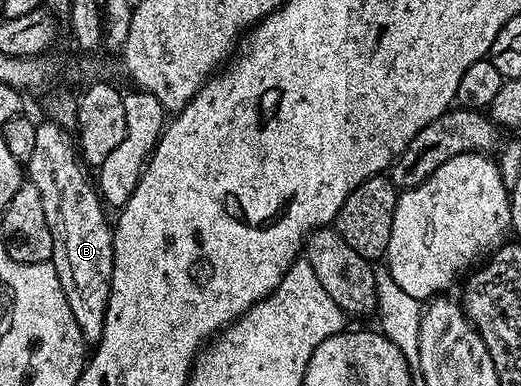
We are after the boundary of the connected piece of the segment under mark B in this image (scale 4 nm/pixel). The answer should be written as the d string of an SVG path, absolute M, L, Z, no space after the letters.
M50 121L40 122L35 131L33 153L25 162L25 175L36 187L44 206L45 221L52 234L50 262L55 265L61 289L84 340L98 341L111 288L112 228L109 219L107 223L103 216L105 207L99 191L90 178L87 180L88 172L81 166L72 136L70 139L64 128Z

